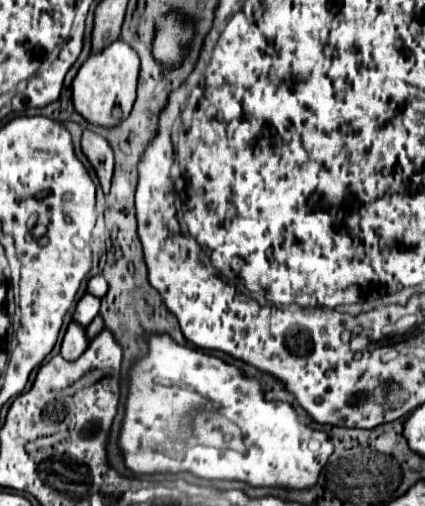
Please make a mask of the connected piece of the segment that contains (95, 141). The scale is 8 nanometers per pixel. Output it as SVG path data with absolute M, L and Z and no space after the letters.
M85 130L81 138L81 148L85 156L89 158L89 162L93 164L93 168L97 170L101 188L107 194L111 188L111 176L113 176L113 166L115 166L115 154L113 154L111 144L101 134Z

